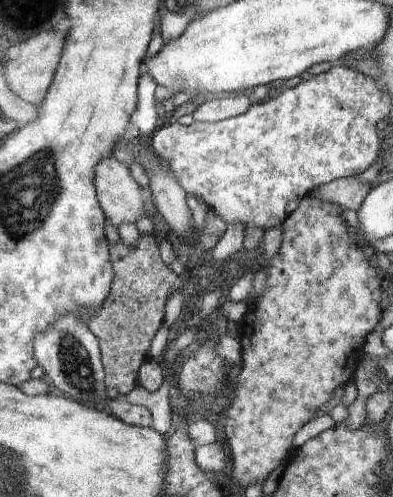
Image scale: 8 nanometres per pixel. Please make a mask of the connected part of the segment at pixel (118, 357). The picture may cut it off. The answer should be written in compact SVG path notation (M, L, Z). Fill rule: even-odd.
M154 234L142 235L135 245L127 245L121 239L114 246L109 246L113 280L108 296L95 313L83 312L83 322L90 333L99 342L101 362L105 368L105 386L116 388L120 397L131 392L138 386L140 368L150 358L150 347L156 333L165 322L165 306L173 292L182 290L184 277L177 276L160 257L159 239Z

